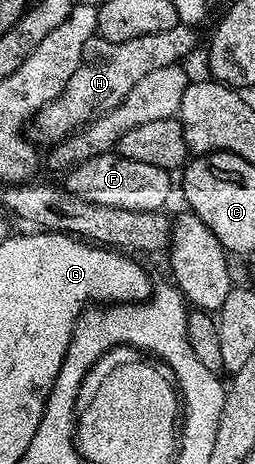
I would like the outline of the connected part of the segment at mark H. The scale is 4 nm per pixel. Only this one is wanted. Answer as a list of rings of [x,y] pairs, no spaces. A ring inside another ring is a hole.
[[[180,25],[161,33],[133,37],[133,41],[109,41],[98,37],[90,39],[81,53],[81,65],[77,65],[73,77],[69,77],[69,85],[65,85],[61,94],[37,112],[27,124],[27,138],[40,148],[47,149],[74,131],[86,127],[91,120],[109,113],[109,109],[125,101],[129,89],[133,89],[133,85],[137,85],[145,73],[153,73],[153,69],[183,61],[179,59],[185,58],[195,47],[195,33],[195,27]]]

